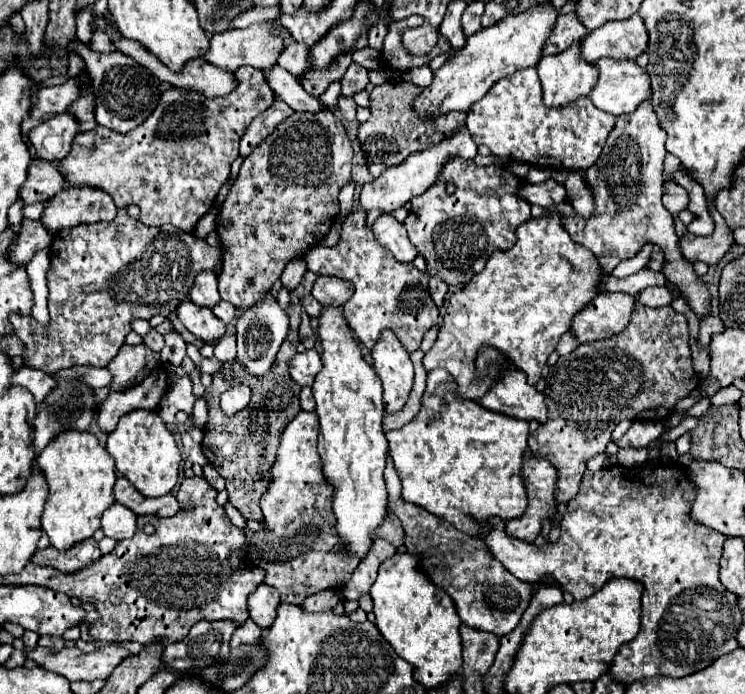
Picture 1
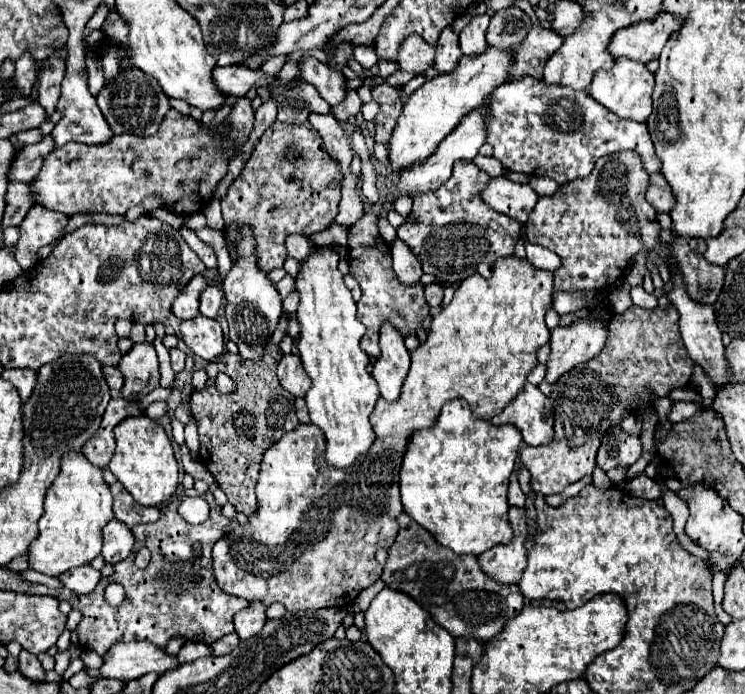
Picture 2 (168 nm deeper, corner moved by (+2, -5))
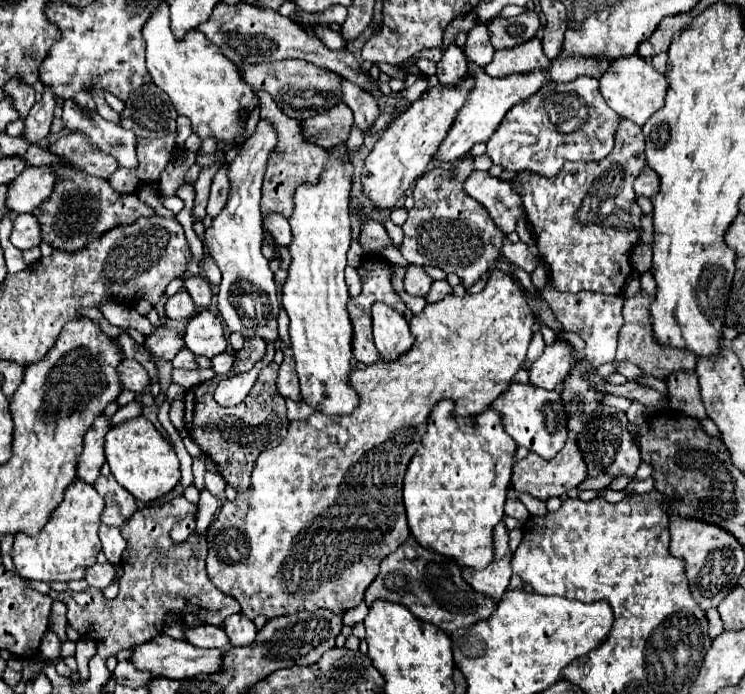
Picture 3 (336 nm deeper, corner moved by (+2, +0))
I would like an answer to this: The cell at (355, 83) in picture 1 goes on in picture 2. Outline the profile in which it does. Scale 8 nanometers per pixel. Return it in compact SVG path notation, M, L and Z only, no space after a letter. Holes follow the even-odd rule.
M348 89L346 99L344 99L342 103L338 103L338 107L334 107L332 113L334 113L334 117L340 119L340 121L348 121L348 117L360 113L360 107L362 107L362 101L360 101L360 97L358 97L358 91L356 91L356 89Z

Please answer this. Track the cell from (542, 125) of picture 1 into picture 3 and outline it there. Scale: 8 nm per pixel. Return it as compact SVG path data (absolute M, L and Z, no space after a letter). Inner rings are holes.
M582 76L566 84L546 84L538 94L530 96L528 100L516 104L504 120L500 122L498 130L490 136L486 142L488 156L494 164L502 166L508 172L520 172L520 170L534 170L542 176L556 176L564 162L600 162L606 158L614 146L614 134L618 128L618 114L606 104L598 90L598 80Z

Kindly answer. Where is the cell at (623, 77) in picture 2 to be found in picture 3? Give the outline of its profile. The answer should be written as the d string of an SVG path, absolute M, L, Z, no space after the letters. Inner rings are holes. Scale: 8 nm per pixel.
M638 54L618 58L610 66L610 70L600 76L600 92L602 92L604 100L608 102L608 106L616 114L630 118L638 126L642 126L654 112L658 112L662 108L662 102L666 96L666 86L668 86L666 78L648 60L640 58Z

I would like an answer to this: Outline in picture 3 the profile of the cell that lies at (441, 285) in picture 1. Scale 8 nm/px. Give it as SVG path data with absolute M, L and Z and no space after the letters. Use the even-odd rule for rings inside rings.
M446 280L434 282L432 288L430 288L430 292L428 292L428 296L426 296L426 302L438 302L438 300L442 300L444 296L448 296L450 292L452 292L452 288L450 288L450 284L448 284Z

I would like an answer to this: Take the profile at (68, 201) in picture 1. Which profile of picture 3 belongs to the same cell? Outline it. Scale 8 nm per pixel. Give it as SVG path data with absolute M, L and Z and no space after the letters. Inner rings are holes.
M18 214L14 218L14 230L10 234L10 242L18 250L28 250L40 244L40 224L32 214Z

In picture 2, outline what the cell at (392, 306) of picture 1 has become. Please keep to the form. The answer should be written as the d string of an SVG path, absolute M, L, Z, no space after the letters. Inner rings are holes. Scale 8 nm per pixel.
M370 213L358 219L354 227L348 229L348 265L350 275L356 277L356 281L362 287L362 299L358 301L358 319L366 325L366 333L362 337L362 349L376 359L378 357L378 331L382 323L392 323L398 327L400 333L416 335L418 327L424 323L424 319L430 315L430 307L424 299L424 285L414 283L412 287L406 287L404 283L398 283L398 277L392 271L390 263L390 247L378 233L378 215Z

